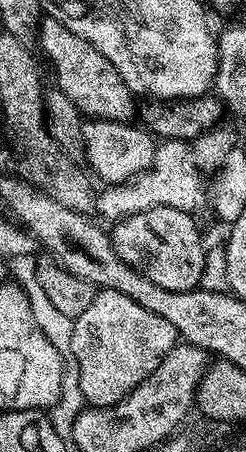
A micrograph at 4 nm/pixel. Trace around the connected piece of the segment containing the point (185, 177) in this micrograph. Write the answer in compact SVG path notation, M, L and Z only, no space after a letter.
M163 140L155 147L155 159L151 161L151 166L144 174L132 178L129 182L124 182L121 186L107 186L97 194L97 210L103 218L108 218L108 223L114 224L121 218L128 218L130 214L145 212L154 206L172 206L178 210L195 212L199 206L199 178L200 171L196 170L194 161L189 153L189 146L186 141Z

